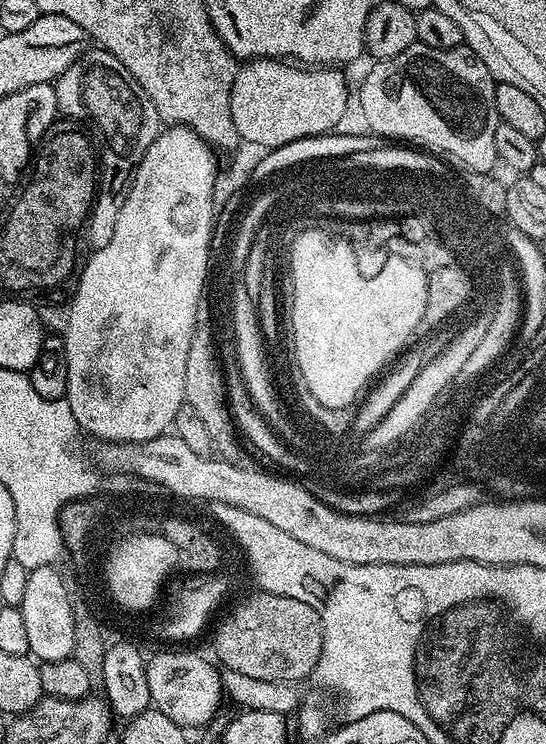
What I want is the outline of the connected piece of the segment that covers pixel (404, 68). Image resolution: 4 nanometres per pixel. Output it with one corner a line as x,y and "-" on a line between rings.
414,43
406,50
402,50
402,54
398,54
395,58
378,60
371,66
373,68
365,74
364,81
360,84
360,112
364,115
365,122
368,123
367,131
369,133
381,138
387,138
389,136
392,139
389,141
407,142
417,149
427,150
429,153
451,162
457,169
463,169
465,172
488,174
493,171
492,167
497,167
498,161
496,151
494,150
494,130
498,123
496,107
494,106
494,90
496,89
497,83
493,80
490,70
486,70
486,66
482,66
482,58
478,58
466,46
461,46
454,50
434,50
425,44

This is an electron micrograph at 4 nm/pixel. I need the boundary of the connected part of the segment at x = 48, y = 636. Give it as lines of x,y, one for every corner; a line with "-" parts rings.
55,567
31,569
26,578
26,595
19,610
30,633
30,653
37,661
58,662
73,655
74,610
70,606
63,578

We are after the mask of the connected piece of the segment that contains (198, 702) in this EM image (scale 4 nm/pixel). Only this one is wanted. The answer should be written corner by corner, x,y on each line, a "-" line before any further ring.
162,652
150,658
146,672
153,707
183,728
210,721
224,696
221,673
211,664
192,652

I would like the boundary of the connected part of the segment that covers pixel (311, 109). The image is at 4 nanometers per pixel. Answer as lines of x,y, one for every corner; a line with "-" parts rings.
261,58
247,61
237,71
230,98
230,114
234,114
234,126
241,141
257,144
264,150
284,148
295,145
307,136
323,136
331,133
332,128
344,116
348,108
348,84
344,81
343,71
332,66
297,66
279,58

